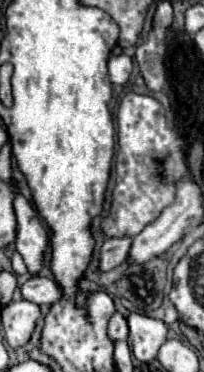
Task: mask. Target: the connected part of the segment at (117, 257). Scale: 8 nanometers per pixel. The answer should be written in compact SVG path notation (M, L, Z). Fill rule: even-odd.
M128 236L108 238L100 248L100 270L106 272L106 270L112 270L118 264L122 264L128 258L130 242L132 242L132 238L128 238Z

